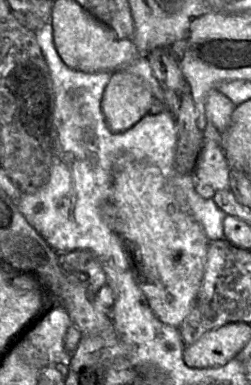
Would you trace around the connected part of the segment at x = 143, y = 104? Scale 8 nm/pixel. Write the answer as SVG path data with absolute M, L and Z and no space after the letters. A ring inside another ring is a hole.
M126 70L112 73L105 89L102 110L112 132L122 133L150 113L155 99L145 82Z

